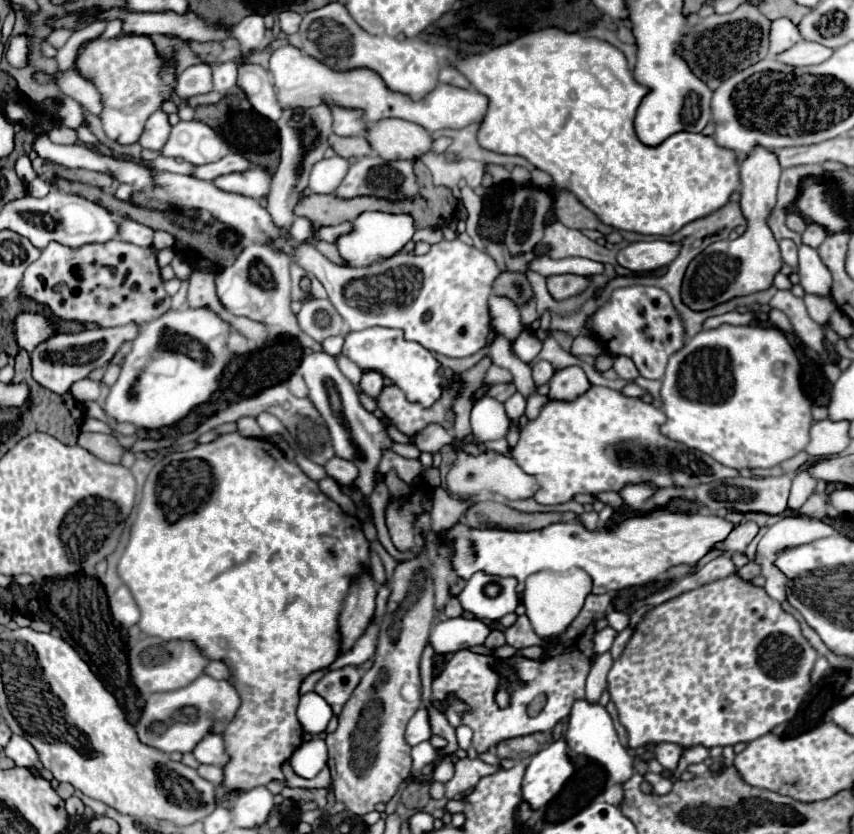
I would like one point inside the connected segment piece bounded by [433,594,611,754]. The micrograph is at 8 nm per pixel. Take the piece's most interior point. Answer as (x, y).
(560, 677)

